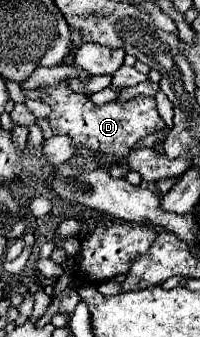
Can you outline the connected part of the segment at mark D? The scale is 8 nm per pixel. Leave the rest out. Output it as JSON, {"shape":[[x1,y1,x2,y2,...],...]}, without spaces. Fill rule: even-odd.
{"shape":[[64,81,58,83,56,87,42,87,40,91,42,101,46,101,52,107,50,125,54,135,70,135,78,147,96,149,110,157,124,157,130,151,130,147,134,147,140,139,146,137,146,133,154,133,164,127,164,121,156,111,154,97,140,95,126,103,112,101,98,107,90,103,86,95,70,91]]}

